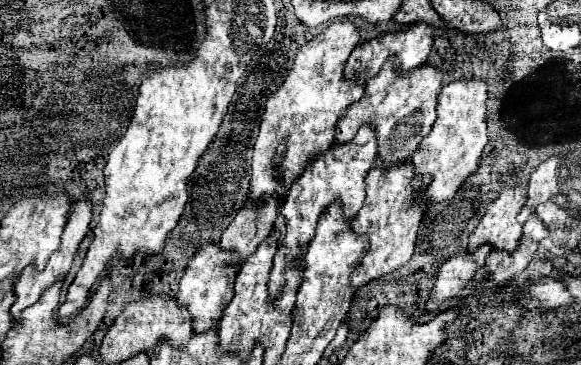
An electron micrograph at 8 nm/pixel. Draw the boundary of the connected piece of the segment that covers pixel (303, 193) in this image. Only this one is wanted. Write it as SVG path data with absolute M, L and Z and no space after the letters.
M363 125L355 139L337 147L329 147L325 153L321 153L305 171L303 175L291 185L291 191L287 195L285 207L281 209L281 215L287 219L287 235L279 245L279 251L273 259L273 269L269 275L269 301L279 299L279 295L285 289L285 273L289 269L303 271L303 255L307 253L307 247L315 235L317 223L323 215L323 211L333 203L339 201L343 207L343 217L349 223L357 211L363 205L365 199L365 175L369 173L373 159L377 157L377 139L369 125Z

